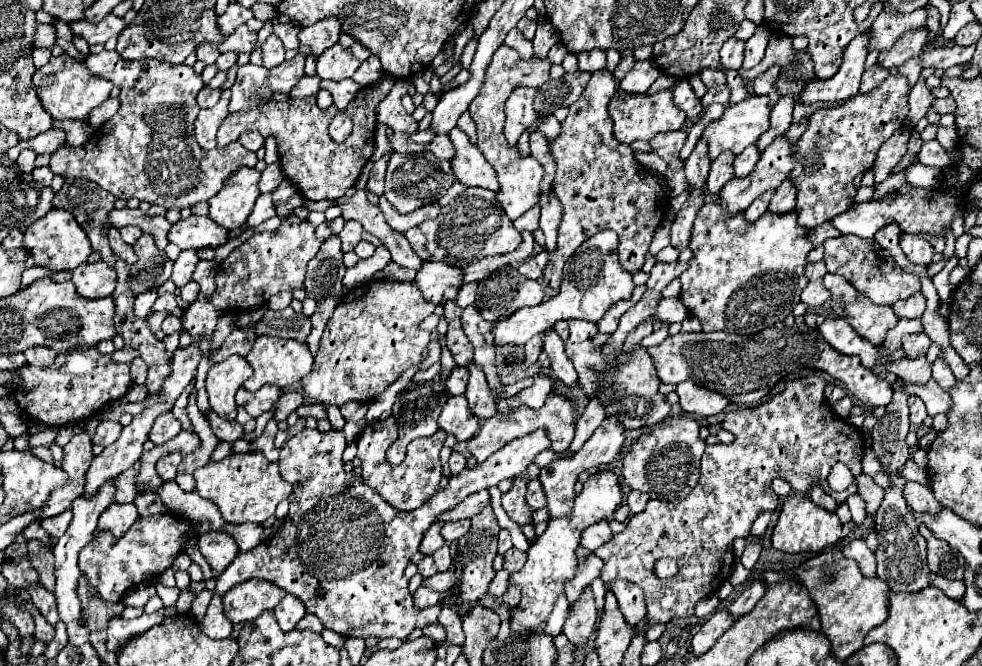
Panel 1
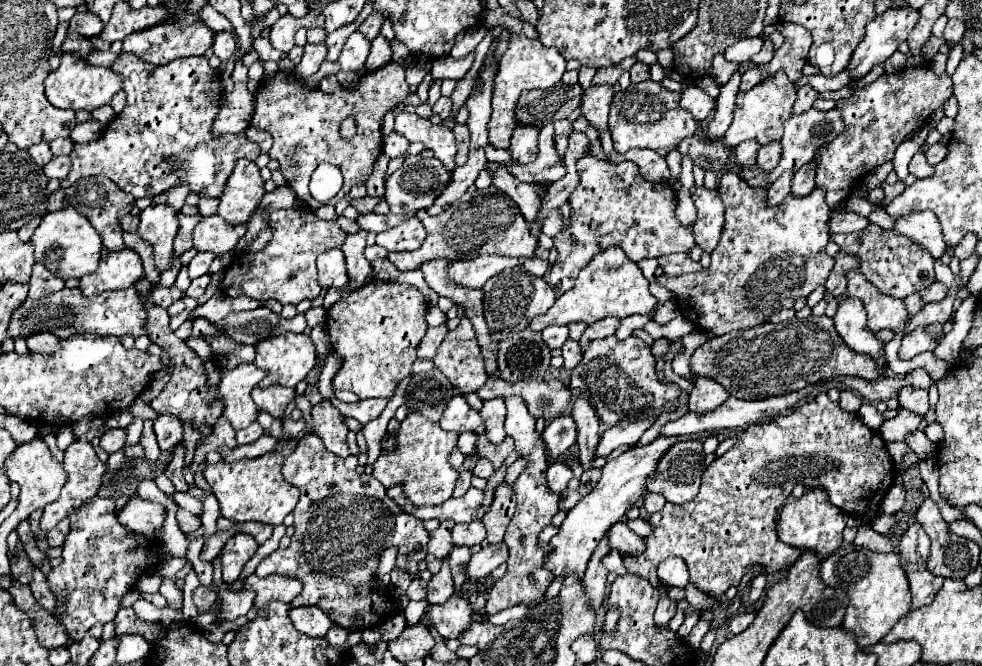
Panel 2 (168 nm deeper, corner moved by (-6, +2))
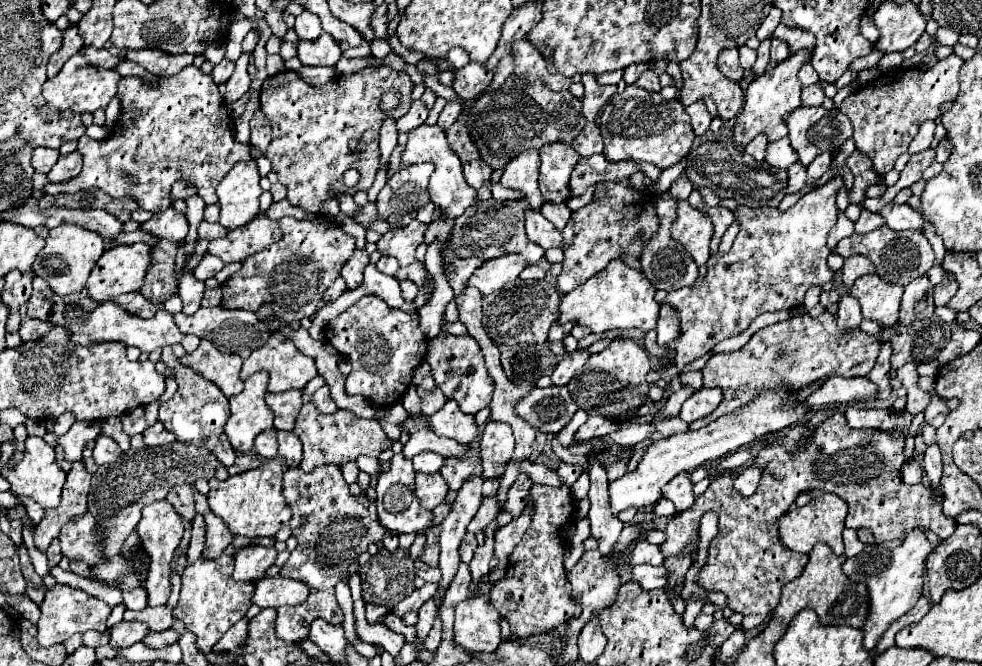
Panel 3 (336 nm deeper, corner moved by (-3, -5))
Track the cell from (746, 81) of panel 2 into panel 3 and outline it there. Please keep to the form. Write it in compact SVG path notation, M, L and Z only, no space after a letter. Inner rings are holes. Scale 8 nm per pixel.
M771 37L761 41L761 45L757 49L757 61L753 65L753 75L755 77L761 77L765 73L765 69L767 69L767 65L769 65L769 41L771 41Z

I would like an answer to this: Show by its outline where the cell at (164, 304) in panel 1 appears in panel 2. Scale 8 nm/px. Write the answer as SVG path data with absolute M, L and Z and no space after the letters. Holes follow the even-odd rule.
M152 286L150 292L148 292L148 298L152 298L152 302L156 302L156 306L162 306L162 308L168 308L170 304L174 304L176 300L180 300L184 294L176 288L176 286L170 286L170 288L162 288L162 286Z

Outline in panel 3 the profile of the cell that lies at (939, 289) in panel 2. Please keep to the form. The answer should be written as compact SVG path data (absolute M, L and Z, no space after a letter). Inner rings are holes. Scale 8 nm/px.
M947 279L947 281L939 283L939 285L935 285L933 301L935 301L935 305L945 305L945 303L949 303L949 299L955 293L957 293L957 281L955 279Z

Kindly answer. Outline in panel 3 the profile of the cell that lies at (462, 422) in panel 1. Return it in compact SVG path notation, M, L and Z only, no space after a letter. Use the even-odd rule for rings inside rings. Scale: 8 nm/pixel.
M447 401L443 409L431 417L431 427L439 437L455 439L457 443L473 443L479 435L473 415L467 415L459 409L457 401Z

